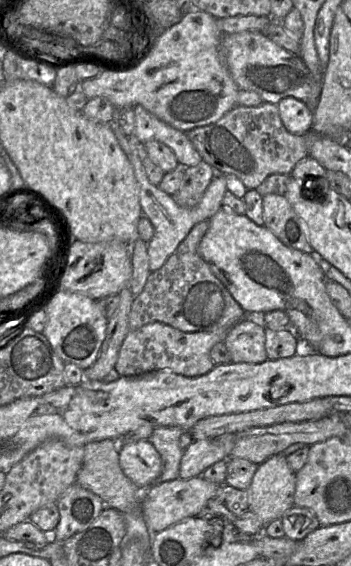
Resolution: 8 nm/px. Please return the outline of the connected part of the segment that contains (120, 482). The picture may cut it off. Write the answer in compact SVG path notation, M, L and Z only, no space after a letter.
M104 439L104 440L100 440L100 441L94 441L91 443L88 443L84 446L84 459L83 459L83 463L82 463L82 467L80 469L80 471L78 472L77 475L77 483L82 486L83 488L92 491L93 493L95 493L96 495L98 495L104 502L106 507L110 507L110 508L115 508L117 510L119 510L120 512L122 512L123 514L125 513L129 513L135 510L140 509L141 506L141 512L142 512L142 500L143 500L143 490L147 489L147 488L140 488L138 485L134 484L123 472L120 463L119 463L119 441L120 439Z

